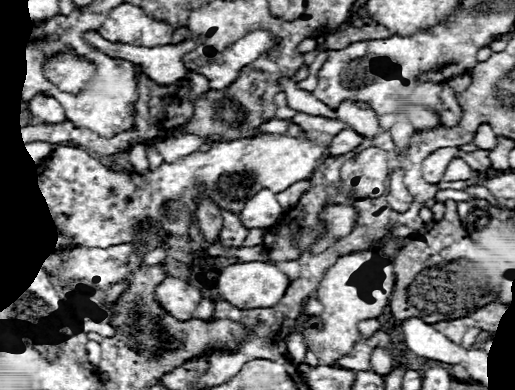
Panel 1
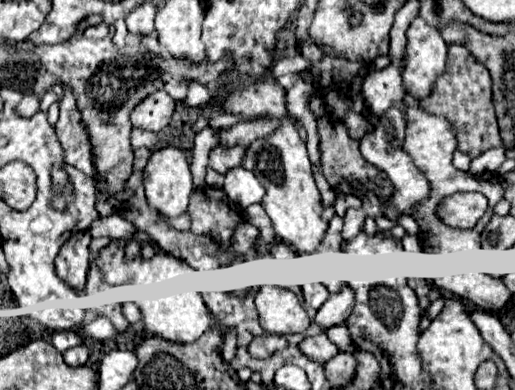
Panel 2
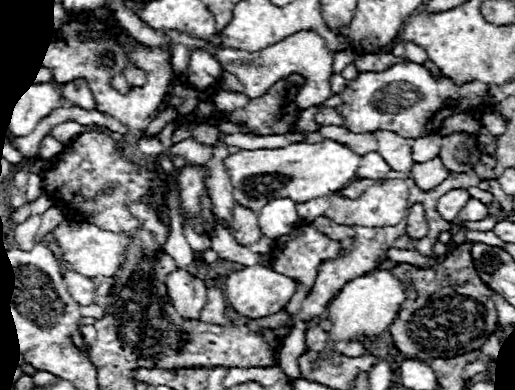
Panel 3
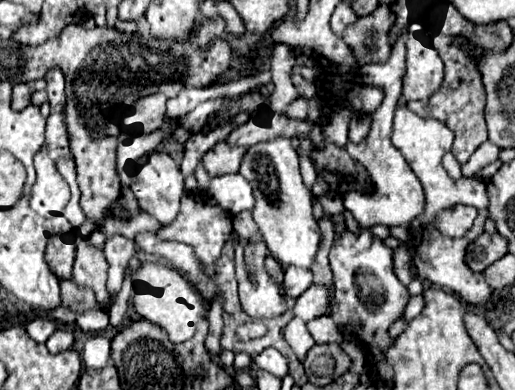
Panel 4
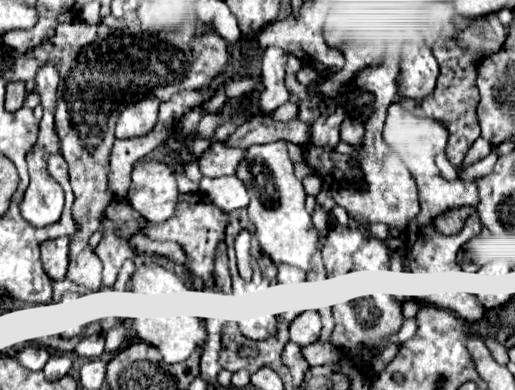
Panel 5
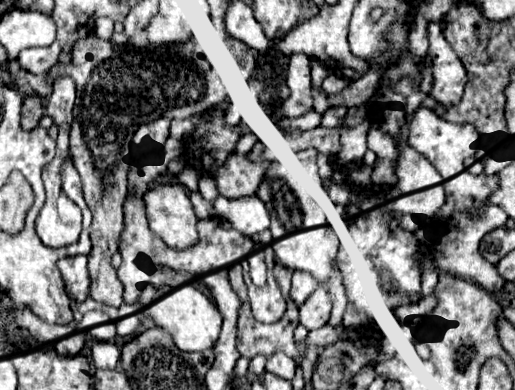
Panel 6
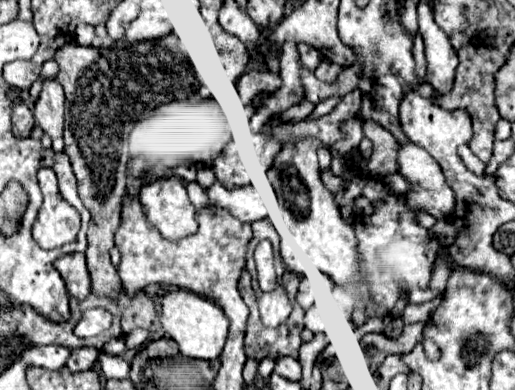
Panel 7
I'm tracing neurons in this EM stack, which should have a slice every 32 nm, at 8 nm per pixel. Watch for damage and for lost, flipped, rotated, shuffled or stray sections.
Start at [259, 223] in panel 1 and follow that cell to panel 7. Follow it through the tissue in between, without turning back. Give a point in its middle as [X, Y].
[249, 205]

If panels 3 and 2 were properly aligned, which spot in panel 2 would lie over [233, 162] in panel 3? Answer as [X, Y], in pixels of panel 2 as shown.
[291, 137]

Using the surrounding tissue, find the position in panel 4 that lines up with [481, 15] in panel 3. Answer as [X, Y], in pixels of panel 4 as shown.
[463, 364]

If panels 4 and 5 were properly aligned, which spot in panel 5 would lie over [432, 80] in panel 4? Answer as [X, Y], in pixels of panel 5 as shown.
[425, 79]

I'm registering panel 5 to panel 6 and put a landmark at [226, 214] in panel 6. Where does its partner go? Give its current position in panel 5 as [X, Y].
[208, 191]

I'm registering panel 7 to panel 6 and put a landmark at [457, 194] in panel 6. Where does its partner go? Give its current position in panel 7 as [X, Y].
[464, 190]

